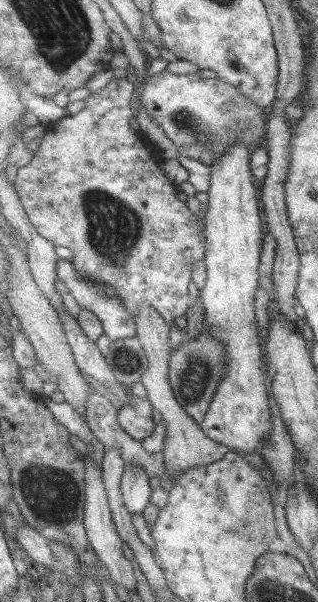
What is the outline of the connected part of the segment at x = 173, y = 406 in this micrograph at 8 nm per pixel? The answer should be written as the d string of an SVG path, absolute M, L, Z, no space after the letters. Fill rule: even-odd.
M140 304L138 316L135 318L138 326L137 336L149 358L149 370L143 374L141 382L147 390L147 398L162 415L166 426L166 435L163 441L166 475L161 480L161 487L169 492L171 487L174 487L176 478L187 469L205 466L219 460L228 451L228 448L207 438L202 425L191 418L186 407L175 396L169 372L169 362L172 355L172 347L169 343L171 342L171 325L166 321L166 318L163 318L161 313L150 304Z

